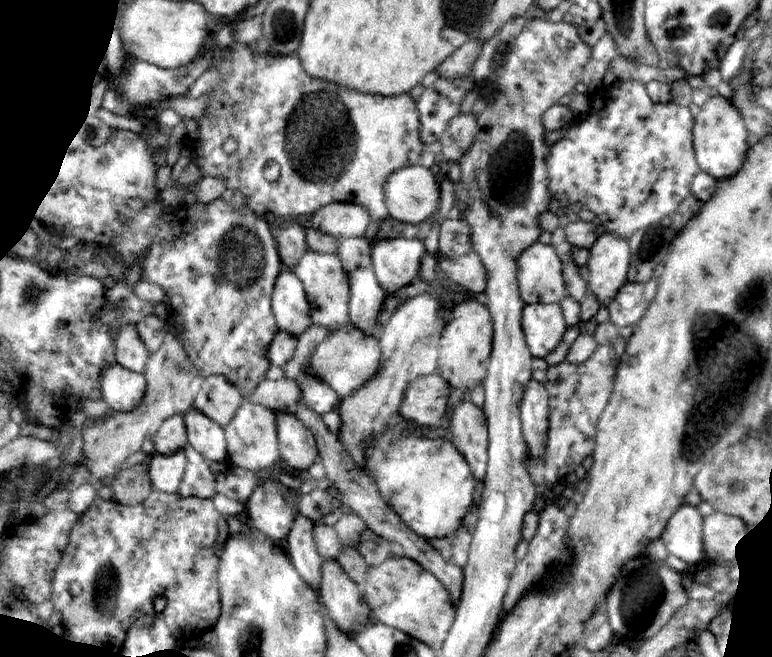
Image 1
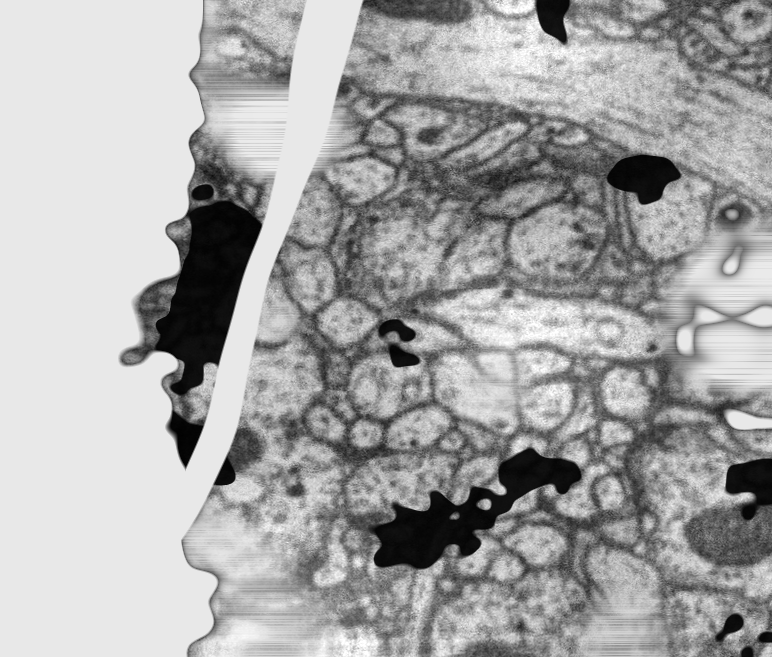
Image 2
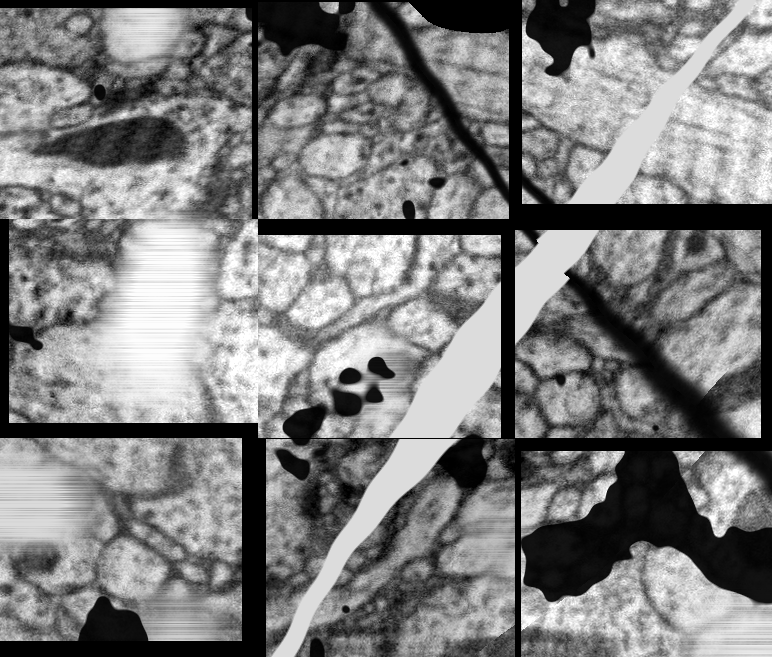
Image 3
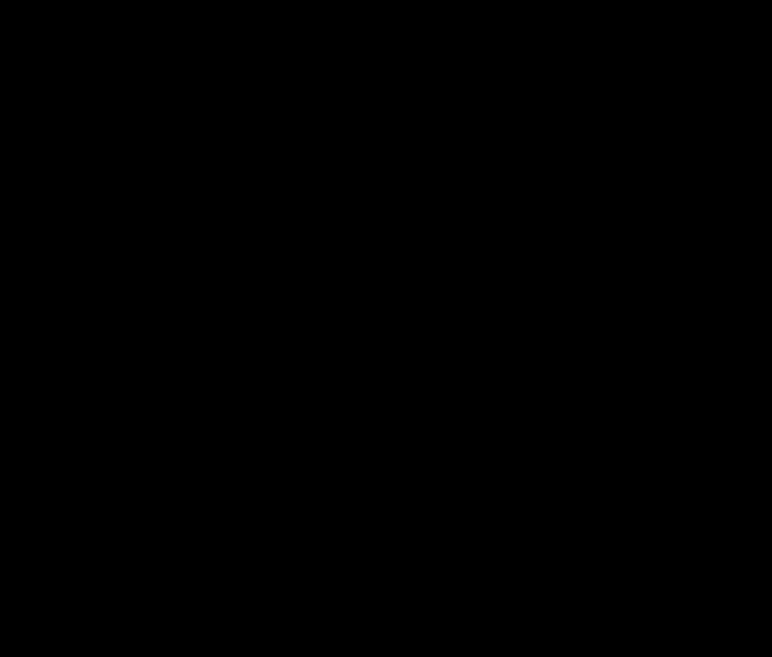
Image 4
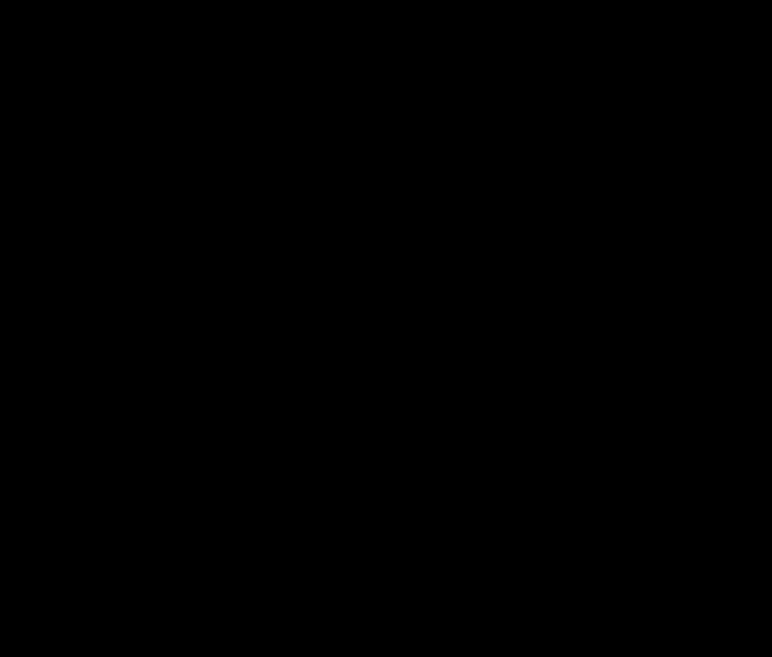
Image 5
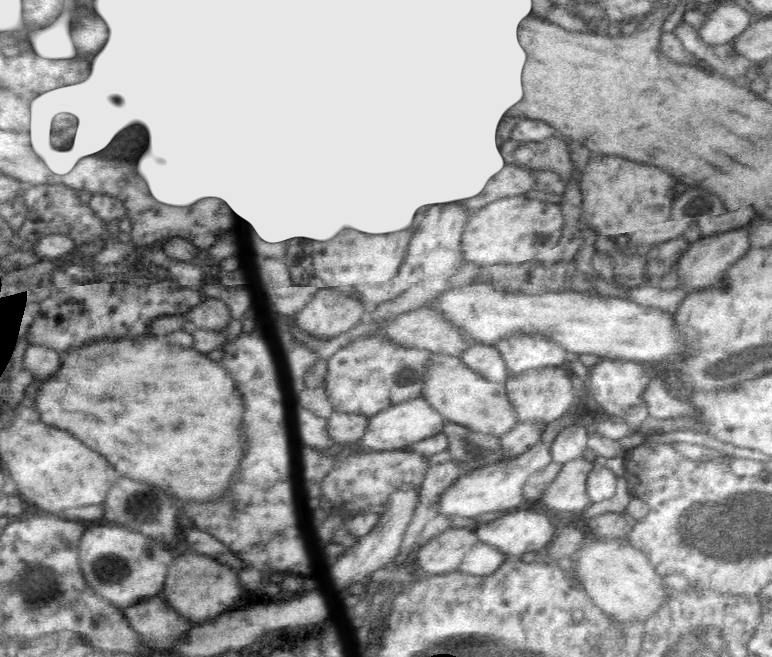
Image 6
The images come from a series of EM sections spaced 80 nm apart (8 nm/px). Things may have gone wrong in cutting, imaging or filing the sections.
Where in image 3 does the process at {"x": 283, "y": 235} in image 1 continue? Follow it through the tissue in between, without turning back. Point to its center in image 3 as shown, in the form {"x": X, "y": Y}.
{"x": 334, "y": 428}

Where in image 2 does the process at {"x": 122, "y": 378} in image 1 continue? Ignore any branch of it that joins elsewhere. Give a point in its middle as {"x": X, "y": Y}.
{"x": 540, "y": 546}

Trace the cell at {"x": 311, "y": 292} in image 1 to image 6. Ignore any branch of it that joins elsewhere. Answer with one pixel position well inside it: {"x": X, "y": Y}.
{"x": 371, "y": 375}

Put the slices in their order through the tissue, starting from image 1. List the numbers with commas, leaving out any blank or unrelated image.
1, 2, 6, 3

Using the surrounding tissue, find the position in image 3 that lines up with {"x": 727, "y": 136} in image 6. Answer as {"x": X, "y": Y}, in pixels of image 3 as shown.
{"x": 729, "y": 152}

